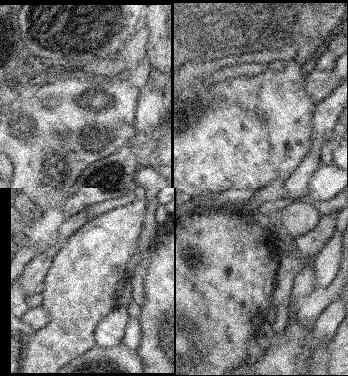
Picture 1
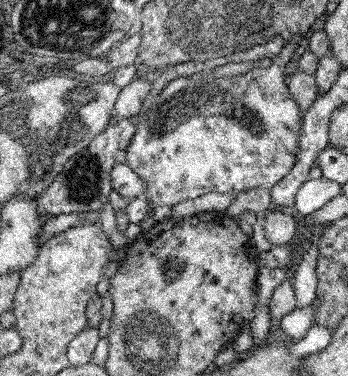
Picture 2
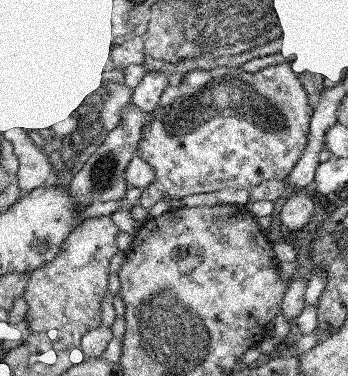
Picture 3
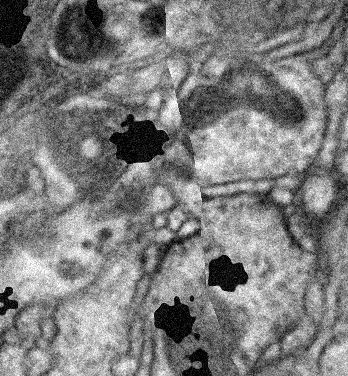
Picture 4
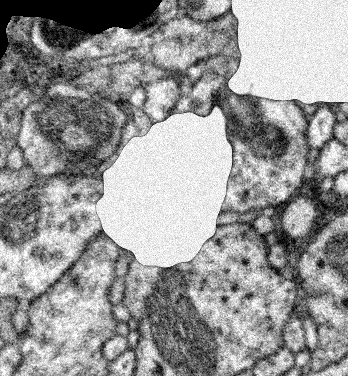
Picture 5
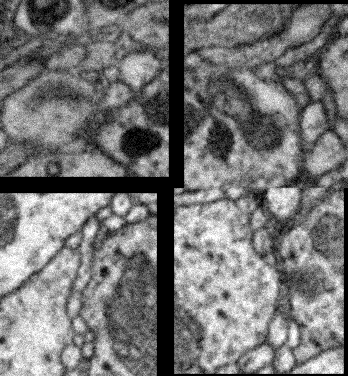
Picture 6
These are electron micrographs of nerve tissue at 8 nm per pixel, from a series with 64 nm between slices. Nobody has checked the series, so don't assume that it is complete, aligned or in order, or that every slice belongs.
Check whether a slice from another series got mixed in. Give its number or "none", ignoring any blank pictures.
none

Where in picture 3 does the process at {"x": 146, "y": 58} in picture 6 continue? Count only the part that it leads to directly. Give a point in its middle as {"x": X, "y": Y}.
{"x": 146, "y": 97}

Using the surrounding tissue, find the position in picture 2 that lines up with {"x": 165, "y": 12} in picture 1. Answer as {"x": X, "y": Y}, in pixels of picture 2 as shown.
{"x": 161, "y": 15}

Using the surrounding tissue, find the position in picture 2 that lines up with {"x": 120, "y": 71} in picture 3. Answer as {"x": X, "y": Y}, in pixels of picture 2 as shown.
{"x": 108, "y": 75}

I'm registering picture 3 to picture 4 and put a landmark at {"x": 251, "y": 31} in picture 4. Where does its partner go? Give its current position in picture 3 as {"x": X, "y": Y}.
{"x": 234, "y": 40}

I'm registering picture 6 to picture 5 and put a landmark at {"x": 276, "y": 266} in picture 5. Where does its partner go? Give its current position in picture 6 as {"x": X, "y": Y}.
{"x": 260, "y": 251}

